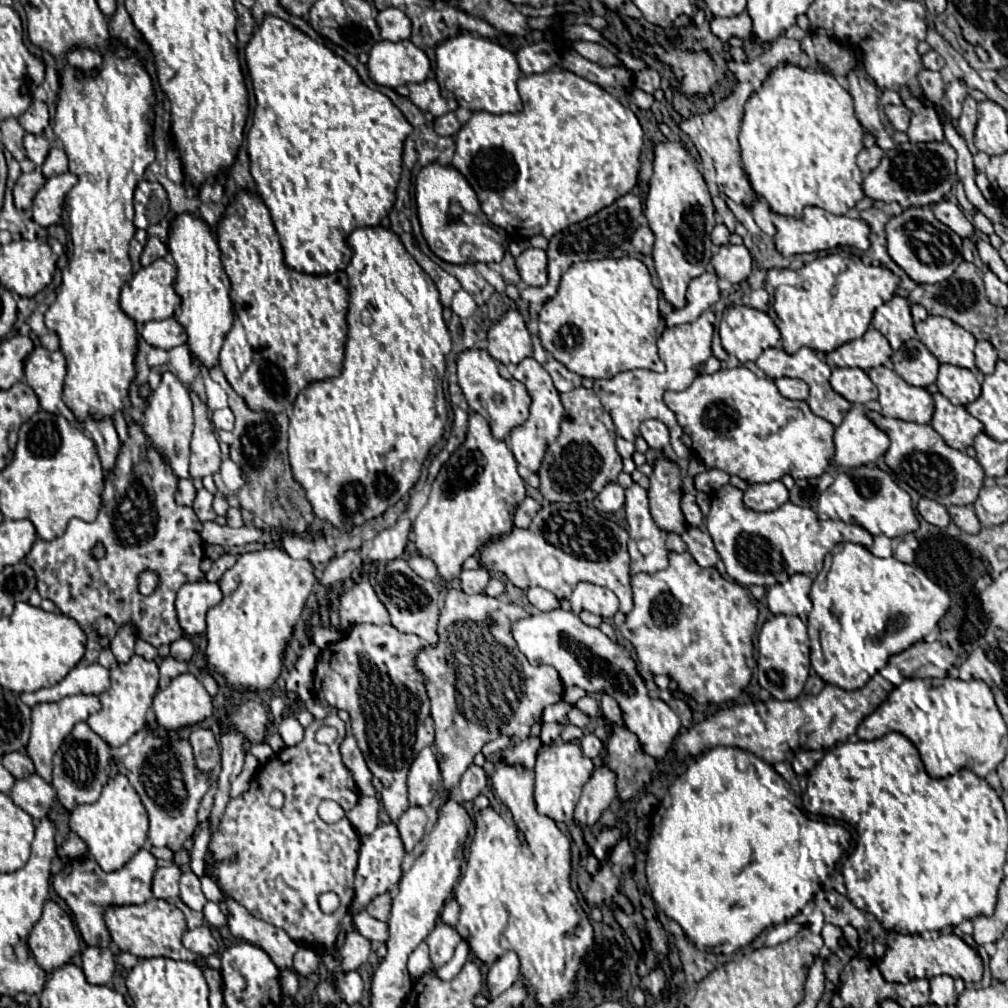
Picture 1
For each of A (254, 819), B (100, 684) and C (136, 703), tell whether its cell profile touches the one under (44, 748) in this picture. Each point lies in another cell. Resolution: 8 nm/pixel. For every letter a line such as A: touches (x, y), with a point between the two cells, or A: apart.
A: apart
B: touches (65, 696)
C: touches (97, 711)

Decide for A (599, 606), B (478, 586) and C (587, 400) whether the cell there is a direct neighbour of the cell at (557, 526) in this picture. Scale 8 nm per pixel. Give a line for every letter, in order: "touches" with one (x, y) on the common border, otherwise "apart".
A: touches (601, 586)
B: touches (487, 569)
C: touches (570, 502)

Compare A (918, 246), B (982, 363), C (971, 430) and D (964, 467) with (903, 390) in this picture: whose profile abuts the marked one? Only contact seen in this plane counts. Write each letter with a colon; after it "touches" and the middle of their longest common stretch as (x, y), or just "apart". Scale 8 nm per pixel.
A: apart
B: apart
C: touches (933, 406)
D: touches (904, 420)

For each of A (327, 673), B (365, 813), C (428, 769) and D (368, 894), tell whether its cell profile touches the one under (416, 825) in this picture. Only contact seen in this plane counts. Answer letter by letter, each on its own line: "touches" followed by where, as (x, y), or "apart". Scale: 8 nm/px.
A: touches (402, 814)
B: apart
C: touches (416, 805)
D: touches (401, 838)

